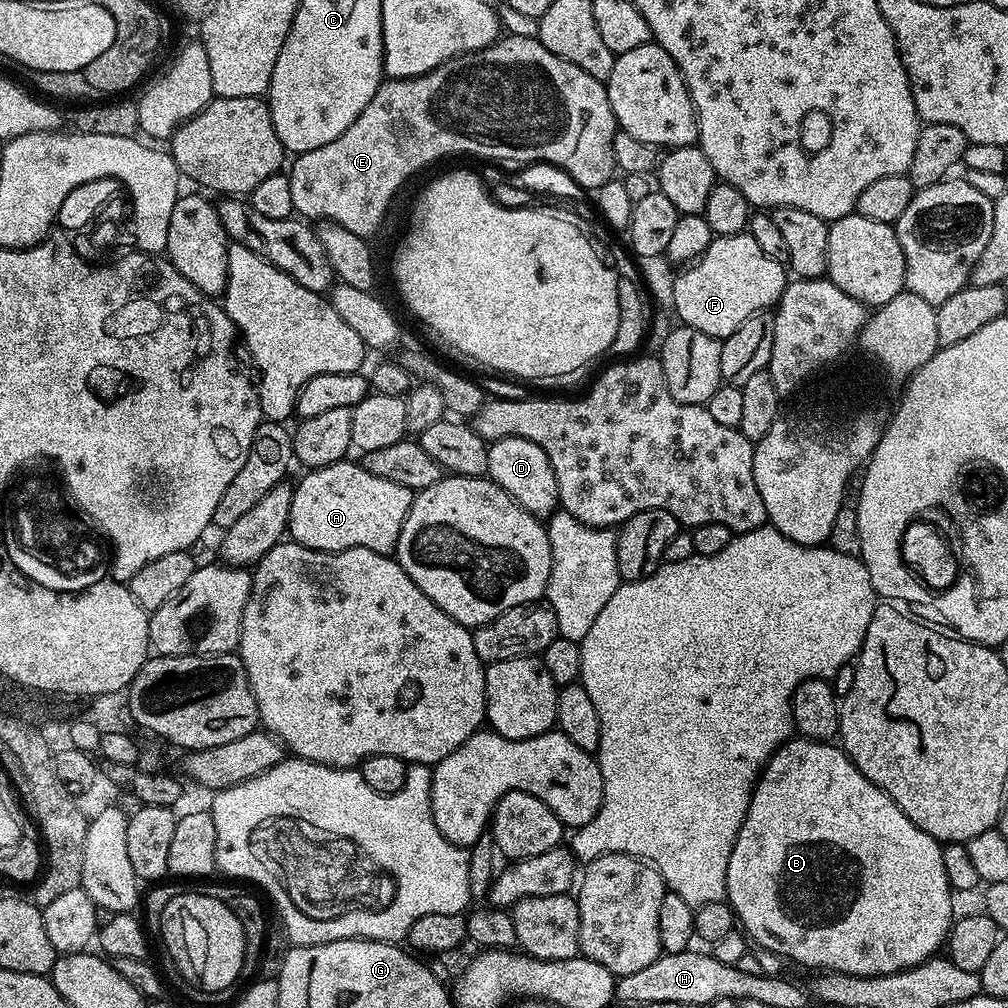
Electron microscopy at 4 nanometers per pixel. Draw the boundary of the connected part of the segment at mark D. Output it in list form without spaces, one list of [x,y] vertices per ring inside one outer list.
[[[507,436],[498,438],[488,444],[487,479],[497,484],[518,506],[531,516],[547,518],[560,508],[558,494],[558,478],[554,474],[554,466],[550,466],[550,458],[546,458],[546,450],[540,444],[530,442],[526,438]]]

